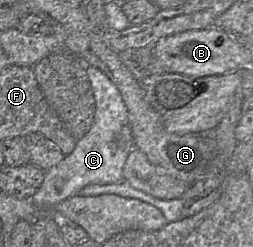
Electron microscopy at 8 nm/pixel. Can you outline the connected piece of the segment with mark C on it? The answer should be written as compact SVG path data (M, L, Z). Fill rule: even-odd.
M88 66L87 74L95 97L95 117L89 132L76 141L73 151L66 155L57 165L45 170L45 178L32 196L32 202L41 209L53 209L60 202L78 195L79 191L90 184L113 184L123 181L123 170L127 157L131 151L126 150L117 142L117 136L124 125L127 124L127 109L122 95L111 79L101 70Z

